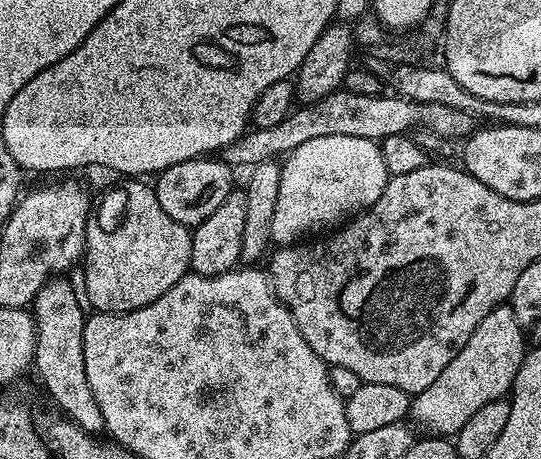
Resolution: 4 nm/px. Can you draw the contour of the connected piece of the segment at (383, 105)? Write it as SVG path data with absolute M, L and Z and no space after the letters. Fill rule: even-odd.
M341 89L314 103L301 104L278 125L268 128L256 127L245 132L224 148L220 157L234 169L250 169L262 161L281 158L316 137L349 135L379 142L386 137L407 134L420 124L423 128L451 141L457 140L456 137L467 138L476 129L476 119L472 115L441 103L418 103L390 93L363 96Z

